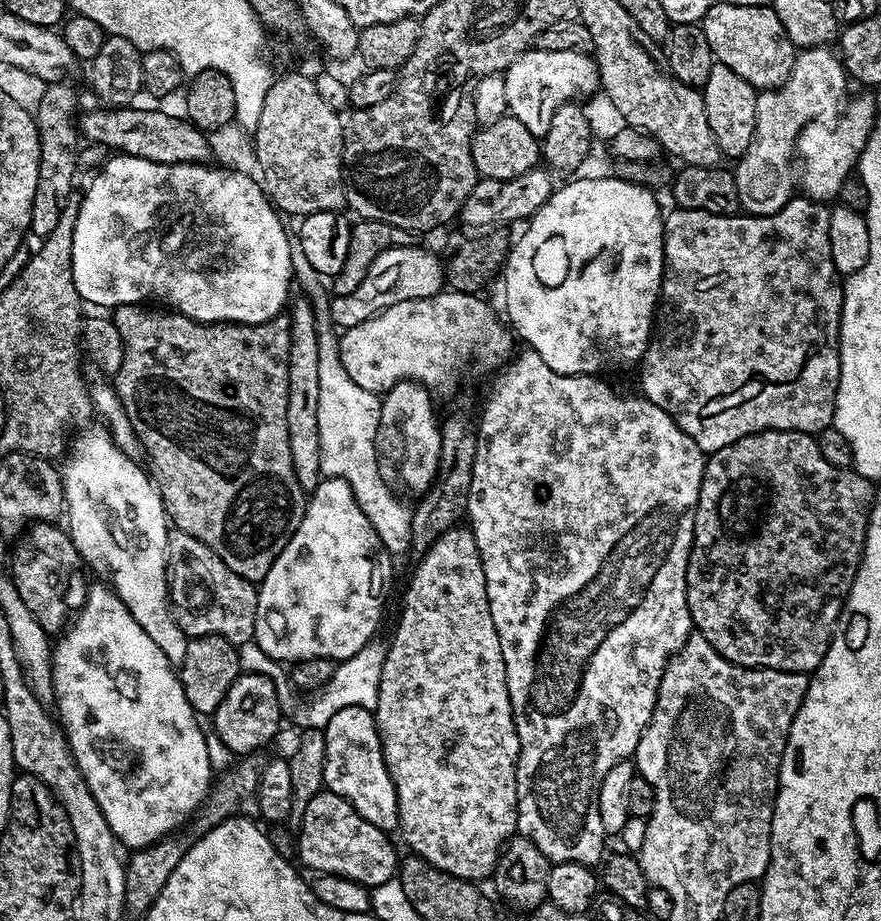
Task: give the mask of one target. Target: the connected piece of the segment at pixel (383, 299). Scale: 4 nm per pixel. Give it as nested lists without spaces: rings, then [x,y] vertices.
[[[416,247],[391,248],[380,252],[378,258],[374,258],[374,266],[366,270],[366,278],[362,278],[355,290],[350,290],[350,294],[333,295],[328,306],[332,324],[340,330],[353,328],[358,326],[358,322],[366,322],[390,306],[398,306],[398,302],[430,298],[435,292],[441,291],[446,284],[441,257]]]

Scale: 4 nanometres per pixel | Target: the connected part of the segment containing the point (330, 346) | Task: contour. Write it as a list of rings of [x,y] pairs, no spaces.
[[[321,330],[318,334],[318,446],[320,447],[320,470],[325,477],[333,476],[350,482],[354,490],[354,498],[358,498],[358,506],[362,506],[362,514],[370,518],[370,526],[378,534],[382,546],[393,557],[399,558],[405,551],[412,547],[412,513],[411,507],[407,508],[398,497],[392,493],[390,485],[384,481],[380,473],[381,457],[378,455],[376,431],[380,425],[381,397],[370,390],[362,390],[340,361],[340,342],[335,331]]]

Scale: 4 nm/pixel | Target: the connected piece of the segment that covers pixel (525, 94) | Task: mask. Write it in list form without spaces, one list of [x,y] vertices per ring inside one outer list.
[[[529,50],[523,52],[503,73],[506,82],[506,102],[508,111],[530,134],[542,138],[550,130],[550,122],[558,110],[558,106],[575,101],[576,96],[588,96],[592,91],[600,88],[600,71],[596,68],[595,59],[583,52],[567,52],[566,50]]]

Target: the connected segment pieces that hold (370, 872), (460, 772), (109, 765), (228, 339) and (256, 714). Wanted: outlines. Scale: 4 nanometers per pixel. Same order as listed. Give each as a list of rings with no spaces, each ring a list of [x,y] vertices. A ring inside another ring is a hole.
[[[321,790],[306,807],[298,831],[298,860],[316,874],[345,876],[371,890],[393,879],[398,872],[398,855],[392,849],[389,833],[366,822],[338,794]]]
[[[455,526],[446,530],[430,546],[428,552],[419,557],[420,565],[412,572],[408,580],[408,589],[404,592],[404,609],[400,612],[400,621],[396,624],[396,633],[392,644],[387,645],[388,653],[382,666],[382,678],[378,690],[378,702],[374,709],[376,729],[380,735],[380,744],[384,747],[384,761],[396,791],[396,805],[400,822],[398,832],[404,835],[415,855],[421,856],[438,870],[460,880],[484,882],[496,870],[496,860],[505,844],[517,835],[516,830],[516,763],[520,757],[520,739],[516,733],[516,723],[512,717],[510,694],[506,686],[506,662],[502,658],[502,642],[498,642],[498,630],[494,618],[490,618],[490,606],[486,594],[486,574],[482,570],[482,558],[478,554],[476,539],[471,527]]]
[[[107,583],[96,584],[88,592],[88,597],[84,600],[84,605],[80,608],[80,613],[59,633],[52,649],[52,691],[54,693],[54,708],[58,713],[59,723],[62,731],[68,737],[68,748],[72,751],[72,757],[76,760],[78,770],[84,776],[86,786],[90,794],[94,794],[94,802],[102,810],[110,830],[116,835],[117,841],[124,843],[130,850],[138,848],[148,848],[152,844],[158,843],[165,836],[173,835],[177,830],[183,829],[191,821],[192,817],[200,811],[204,799],[214,783],[214,772],[212,776],[212,756],[208,753],[208,740],[204,737],[204,732],[200,729],[201,721],[198,714],[190,706],[186,694],[182,690],[177,669],[168,661],[166,654],[162,654],[162,646],[158,646],[134,622],[130,610],[119,600]]]
[[[123,304],[111,313],[110,318],[114,326],[118,326],[118,334],[122,334],[124,343],[122,366],[114,374],[114,387],[126,410],[126,418],[130,418],[130,426],[134,426],[136,436],[140,439],[142,452],[148,455],[148,460],[152,463],[154,483],[164,500],[164,510],[175,528],[210,546],[210,550],[214,550],[214,554],[218,554],[218,558],[222,558],[222,562],[226,562],[226,566],[230,566],[234,574],[253,582],[264,580],[278,554],[282,554],[286,542],[290,542],[290,538],[298,530],[298,522],[302,522],[306,503],[306,493],[294,474],[294,462],[290,458],[290,434],[286,430],[289,317],[281,314],[261,324],[199,324],[197,320],[191,320],[189,316],[175,310],[151,312],[148,308],[151,307],[144,304]]]
[[[241,674],[237,676],[234,686],[222,698],[222,706],[214,714],[216,720],[216,736],[232,752],[236,754],[256,754],[276,736],[280,728],[280,703],[272,682],[265,676]]]

